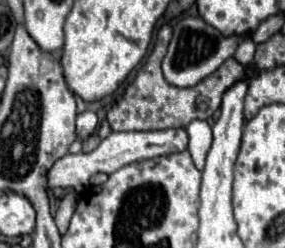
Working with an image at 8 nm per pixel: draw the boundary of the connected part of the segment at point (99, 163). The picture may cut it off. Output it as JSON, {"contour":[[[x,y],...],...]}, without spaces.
{"contour":[[[185,129],[111,133],[91,153],[77,153],[77,155],[67,153],[65,157],[57,159],[53,163],[53,167],[47,171],[47,189],[55,189],[55,187],[67,189],[67,187],[71,187],[77,193],[81,193],[85,187],[89,187],[89,177],[93,177],[95,173],[111,175],[111,173],[115,173],[117,169],[121,169],[129,163],[143,161],[143,159],[153,159],[153,157],[159,157],[159,155],[169,155],[169,153],[175,153],[175,151],[185,151],[185,149],[187,149],[187,131]]]}

